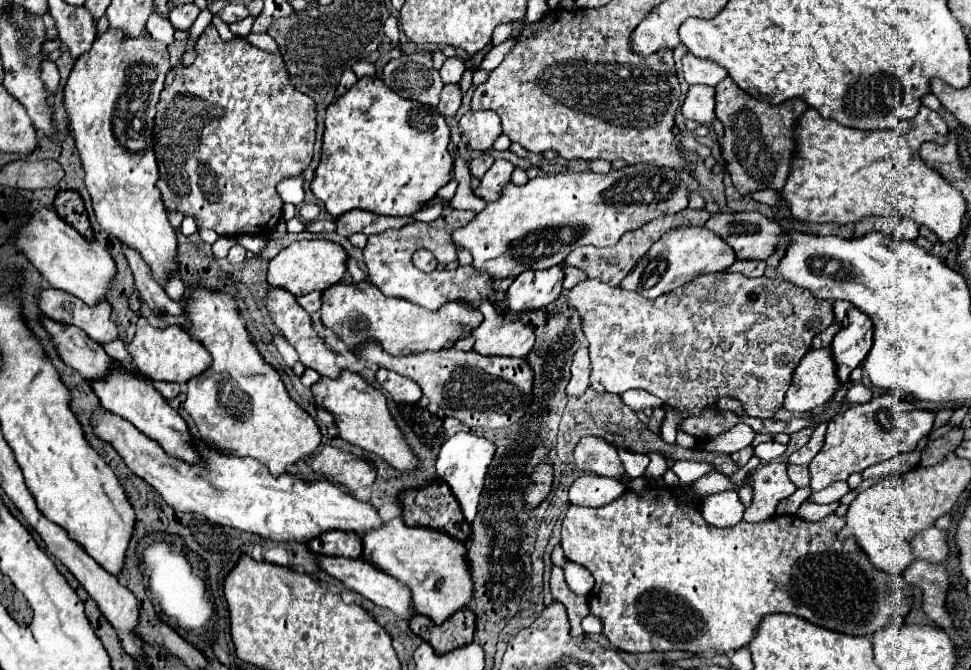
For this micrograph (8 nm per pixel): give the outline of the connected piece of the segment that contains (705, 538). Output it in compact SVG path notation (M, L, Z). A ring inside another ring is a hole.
M648 488L644 496L634 494L632 490L626 490L618 500L614 500L608 506L602 508L590 508L578 505L568 506L566 514L561 525L561 544L564 556L572 562L582 564L584 568L588 568L592 572L592 576L596 578L596 586L592 588L592 594L588 596L590 600L590 612L598 618L602 618L604 622L604 636L610 640L610 644L614 644L616 648L624 650L624 652L668 652L668 650L684 650L684 652L692 652L692 654L702 654L702 652L716 652L716 654L730 654L736 652L740 648L746 648L756 630L758 624L762 622L762 618L766 614L794 614L800 616L816 626L840 632L840 634L850 634L850 636L872 636L874 632L882 630L886 624L892 626L894 622L902 622L902 620L894 620L892 616L896 616L896 612L888 606L888 598L896 588L896 582L890 574L880 572L880 586L878 586L878 568L874 568L868 562L868 556L854 544L852 548L844 548L844 540L838 540L838 532L844 528L846 518L830 514L824 520L818 522L806 522L798 516L774 516L770 520L764 520L760 524L748 524L748 522L740 522L732 528L714 528L708 526L700 514L700 510L696 506L682 506L676 496L672 494L672 490L656 490L656 488Z

